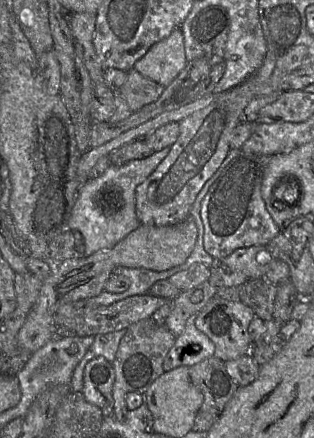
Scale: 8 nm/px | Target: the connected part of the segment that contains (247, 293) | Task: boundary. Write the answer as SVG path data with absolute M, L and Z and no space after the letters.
M265 278L247 280L238 286L239 299L263 321L273 319L277 286Z

